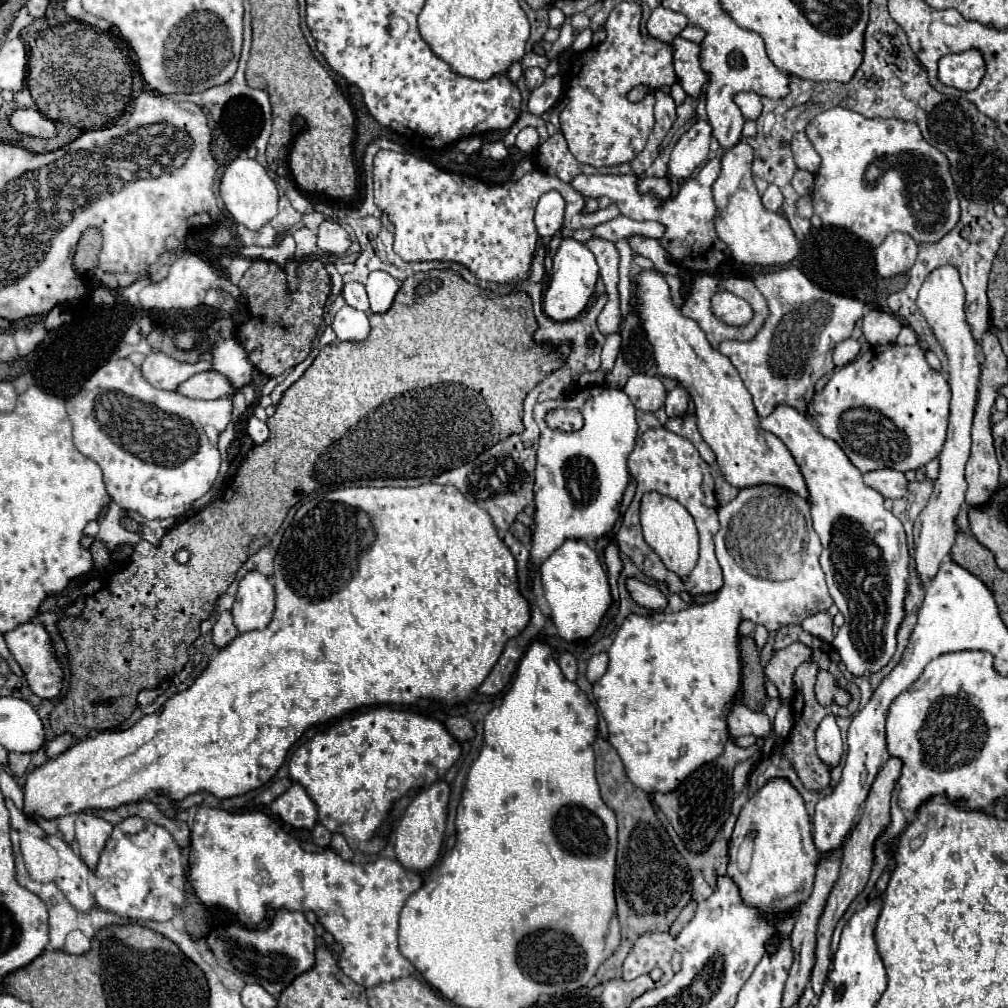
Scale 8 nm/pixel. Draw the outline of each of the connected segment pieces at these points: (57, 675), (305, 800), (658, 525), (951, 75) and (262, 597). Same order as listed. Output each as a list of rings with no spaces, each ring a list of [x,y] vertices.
[[[22,623],[16,629],[6,631],[4,639],[6,639],[6,645],[8,645],[12,657],[16,659],[16,663],[22,667],[24,675],[28,677],[30,689],[38,697],[56,699],[58,693],[60,693],[60,687],[62,687],[62,667],[54,659],[52,645],[50,645],[50,635],[46,633],[44,625],[40,625],[40,623]]]
[[[294,783],[286,793],[282,793],[270,805],[270,811],[298,829],[312,829],[318,823],[318,809],[300,783]]]
[[[650,491],[642,497],[640,503],[640,521],[646,543],[656,551],[656,555],[662,559],[662,563],[674,571],[680,579],[688,579],[690,571],[694,569],[698,561],[698,531],[694,525],[692,515],[686,507],[682,507],[676,499],[660,495],[656,491]]]
[[[968,49],[954,55],[944,55],[938,61],[938,79],[944,85],[974,91],[986,73],[986,63],[980,49]]]
[[[250,571],[240,579],[236,601],[232,605],[234,625],[240,633],[264,629],[274,613],[274,587],[270,579],[258,571]]]

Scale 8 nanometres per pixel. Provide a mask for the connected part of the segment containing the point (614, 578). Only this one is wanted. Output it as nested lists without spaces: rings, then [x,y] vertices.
[[[610,541],[610,543],[608,543],[608,547],[606,547],[606,551],[604,551],[604,561],[606,561],[612,598],[614,601],[618,601],[618,578],[620,571],[622,571],[622,559],[620,559],[620,551],[618,551],[618,547],[616,547],[616,541]]]

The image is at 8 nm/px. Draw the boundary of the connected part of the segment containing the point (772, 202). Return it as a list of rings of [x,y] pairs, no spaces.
[[[770,185],[770,187],[766,189],[766,193],[762,195],[762,203],[764,203],[764,207],[766,207],[768,211],[780,211],[782,201],[784,201],[784,195],[780,193],[780,189],[778,189],[776,185]]]

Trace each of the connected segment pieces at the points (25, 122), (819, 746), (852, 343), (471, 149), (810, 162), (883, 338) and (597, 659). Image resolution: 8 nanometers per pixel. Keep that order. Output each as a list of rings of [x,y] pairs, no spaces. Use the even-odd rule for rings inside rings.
[[[18,107],[10,115],[10,129],[16,129],[22,135],[32,137],[54,137],[56,135],[56,121],[42,115],[36,107]]]
[[[826,715],[818,729],[816,729],[816,751],[818,751],[818,757],[830,765],[830,767],[836,767],[840,757],[842,757],[842,737],[840,737],[840,729],[836,725],[836,717],[834,715]]]
[[[846,339],[846,341],[838,343],[836,349],[834,349],[834,363],[836,363],[836,367],[844,367],[846,363],[854,361],[858,351],[860,351],[860,345],[858,345],[856,339]]]
[[[468,137],[468,139],[462,139],[462,141],[456,145],[456,149],[460,149],[460,151],[466,153],[466,155],[480,151],[480,147],[482,147],[482,139],[480,139],[480,137]]]
[[[800,131],[800,133],[794,133],[792,141],[790,141],[790,147],[792,147],[792,153],[794,153],[794,163],[798,165],[798,169],[804,169],[804,171],[810,171],[810,173],[816,173],[818,171],[818,153],[814,151],[812,143],[806,139],[806,135]]]
[[[868,311],[864,315],[864,323],[862,323],[862,333],[866,337],[866,341],[870,345],[888,345],[894,343],[898,333],[900,333],[902,325],[898,323],[898,319],[886,311]]]
[[[606,653],[594,655],[594,657],[588,661],[588,673],[586,673],[588,681],[590,681],[590,683],[598,681],[598,679],[606,673],[606,667],[608,667],[608,655],[606,655]]]

